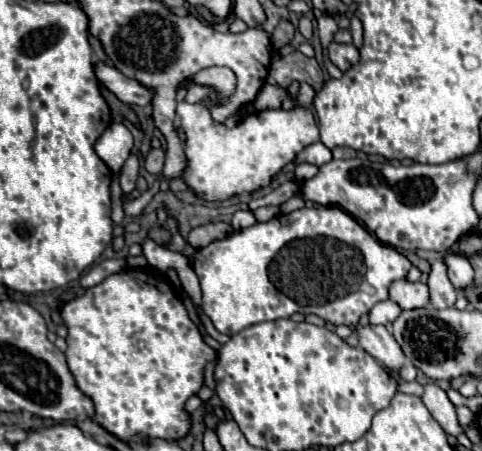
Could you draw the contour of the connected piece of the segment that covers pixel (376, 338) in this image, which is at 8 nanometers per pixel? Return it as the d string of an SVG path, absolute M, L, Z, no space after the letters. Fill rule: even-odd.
M370 324L366 328L358 328L358 340L360 340L360 346L378 362L382 362L388 370L398 372L404 366L406 356L402 348L384 326Z

